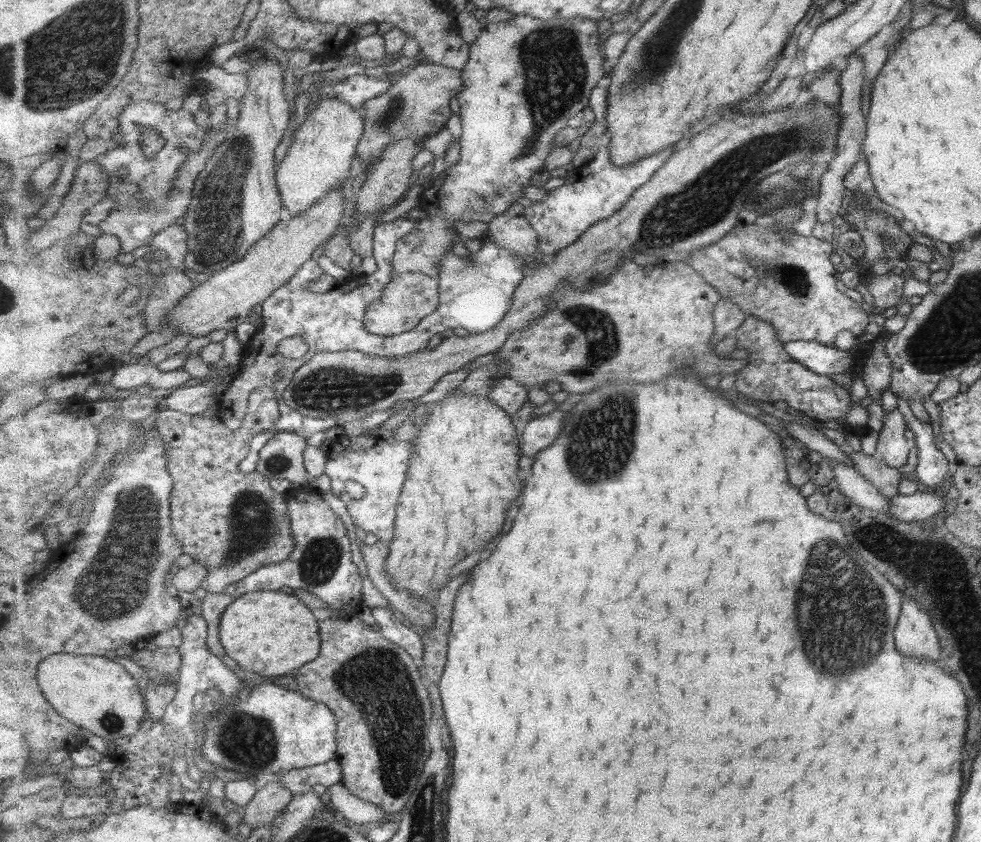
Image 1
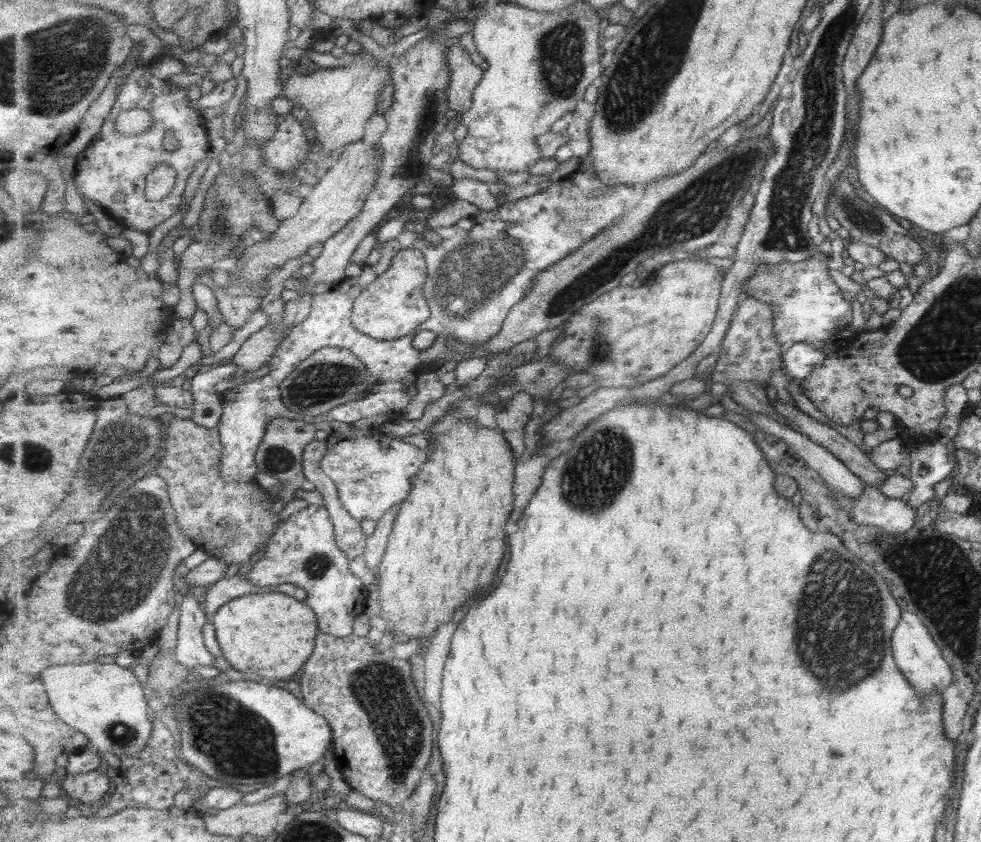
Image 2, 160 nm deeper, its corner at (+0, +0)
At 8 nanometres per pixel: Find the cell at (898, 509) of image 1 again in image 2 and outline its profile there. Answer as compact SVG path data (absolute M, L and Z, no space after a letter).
M862 484L861 494L853 500L851 520L865 526L878 526L888 534L901 534L911 528L915 518L915 508L911 508L906 501L899 498L883 496L873 485Z

